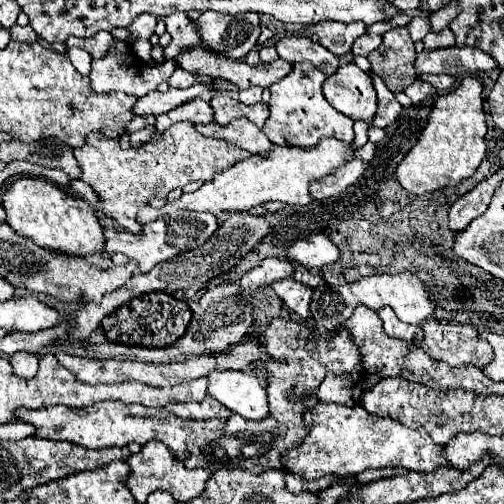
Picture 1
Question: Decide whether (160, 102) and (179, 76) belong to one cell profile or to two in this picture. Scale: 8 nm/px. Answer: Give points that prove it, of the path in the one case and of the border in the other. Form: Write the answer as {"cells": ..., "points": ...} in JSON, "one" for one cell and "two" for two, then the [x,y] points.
{"cells":"two","points":[[171,88],[188,89],[189,87],[195,85],[196,82],[198,82]]}

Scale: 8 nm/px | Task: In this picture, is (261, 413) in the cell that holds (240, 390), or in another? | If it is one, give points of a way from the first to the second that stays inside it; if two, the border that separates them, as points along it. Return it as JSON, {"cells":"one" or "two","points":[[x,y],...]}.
{"cells":"one","points":[[250,400]]}

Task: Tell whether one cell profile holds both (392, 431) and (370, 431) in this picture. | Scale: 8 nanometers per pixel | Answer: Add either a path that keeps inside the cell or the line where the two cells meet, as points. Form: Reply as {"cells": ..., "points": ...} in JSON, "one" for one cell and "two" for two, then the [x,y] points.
{"cells":"one","points":[[378,435]]}

